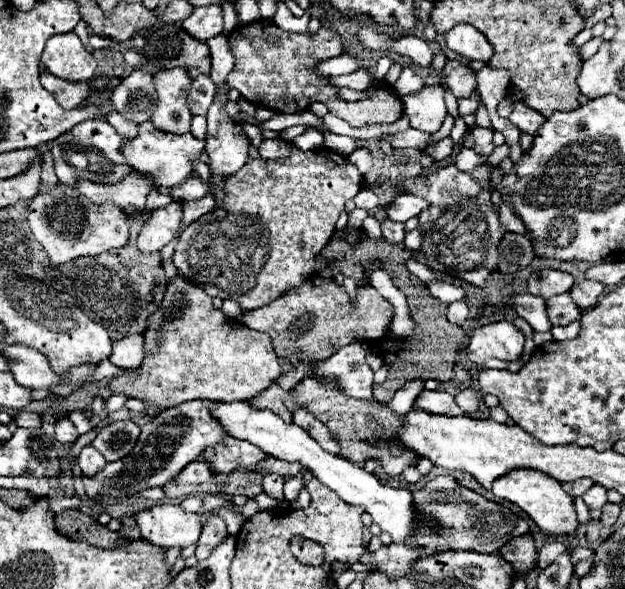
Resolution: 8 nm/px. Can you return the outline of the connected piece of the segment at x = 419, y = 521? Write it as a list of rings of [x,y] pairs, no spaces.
[[[219,403],[215,407],[215,417],[221,419],[221,425],[237,439],[245,439],[257,447],[261,447],[267,455],[285,461],[297,461],[305,469],[309,469],[323,485],[333,489],[345,503],[357,505],[365,509],[373,521],[381,527],[381,531],[389,533],[395,543],[405,543],[413,535],[421,533],[425,527],[425,517],[417,515],[417,507],[413,503],[413,493],[407,489],[393,489],[383,485],[375,475],[367,473],[361,465],[351,463],[345,457],[325,453],[311,435],[295,423],[285,423],[281,417],[267,409],[251,409],[247,403]]]

